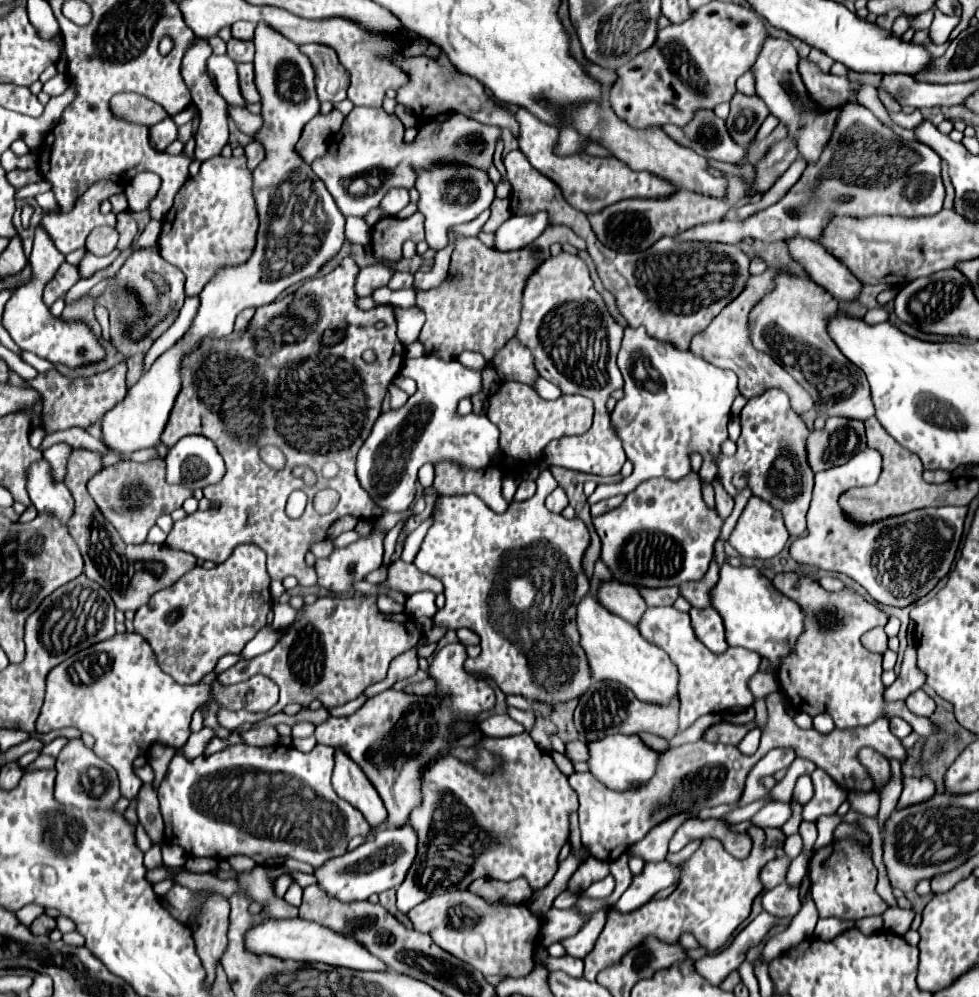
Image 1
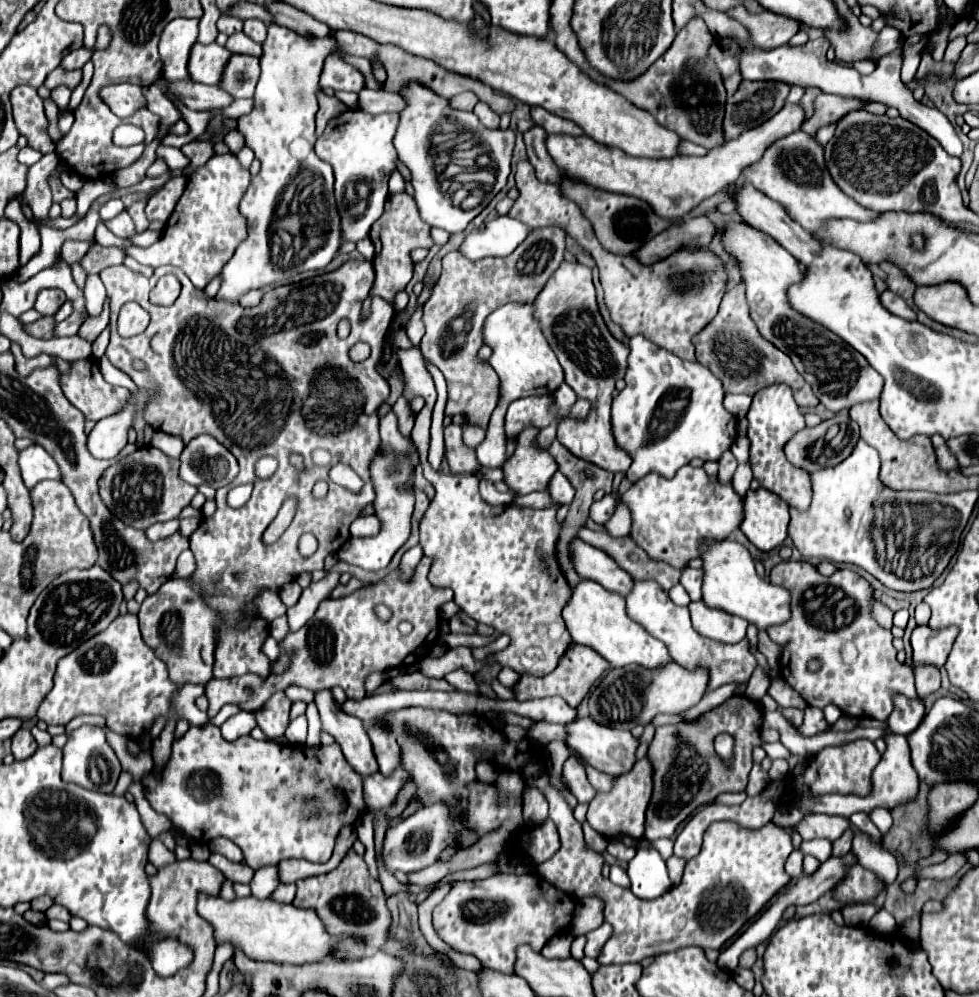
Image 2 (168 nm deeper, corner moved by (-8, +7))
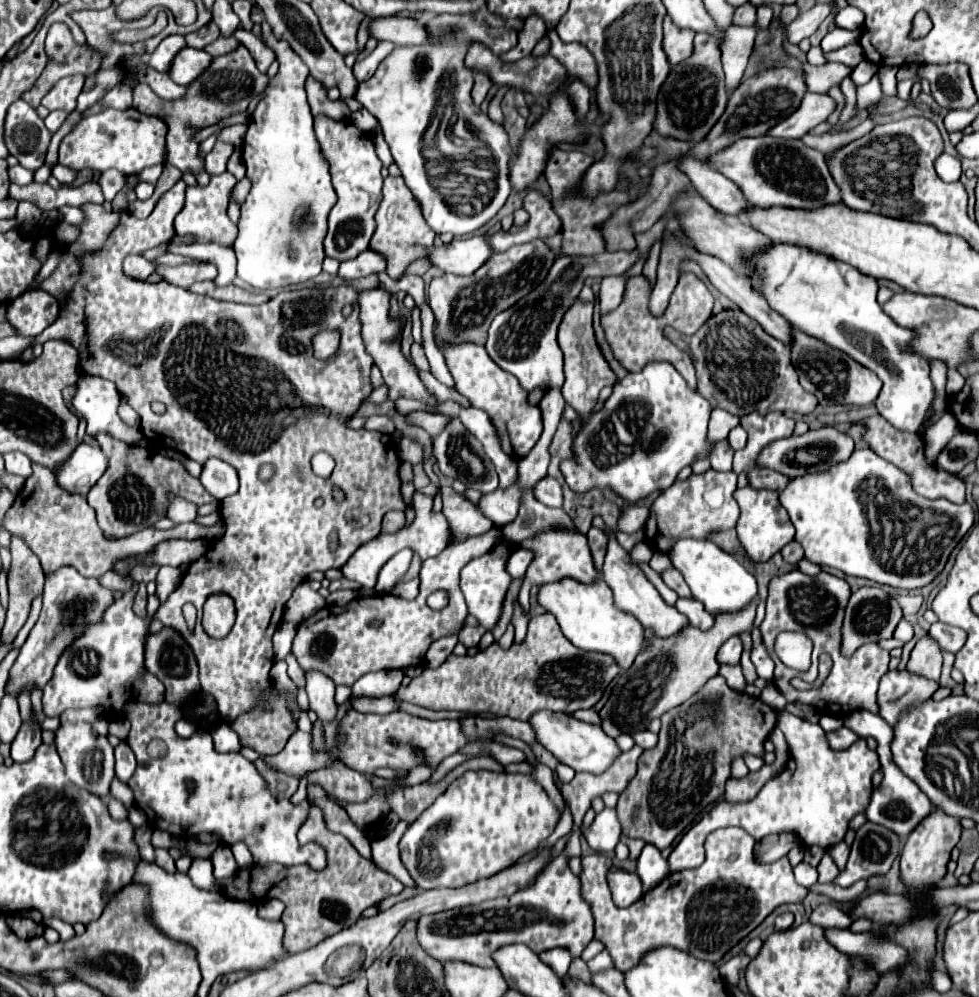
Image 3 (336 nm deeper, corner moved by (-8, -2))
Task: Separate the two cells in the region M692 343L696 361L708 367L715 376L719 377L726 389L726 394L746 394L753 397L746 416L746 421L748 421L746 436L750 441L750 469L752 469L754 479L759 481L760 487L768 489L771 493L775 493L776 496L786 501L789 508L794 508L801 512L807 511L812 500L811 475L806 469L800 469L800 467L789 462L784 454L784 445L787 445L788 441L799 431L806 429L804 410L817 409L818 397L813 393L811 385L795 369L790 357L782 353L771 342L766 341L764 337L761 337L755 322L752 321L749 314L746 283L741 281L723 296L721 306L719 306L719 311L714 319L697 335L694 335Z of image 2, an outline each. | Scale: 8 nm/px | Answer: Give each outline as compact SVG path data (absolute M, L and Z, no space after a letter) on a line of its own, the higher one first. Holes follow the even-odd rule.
M743 281L723 296L714 319L694 335L692 343L696 361L719 377L726 394L755 395L765 387L783 383L791 387L797 406L804 410L817 409L818 397L813 393L811 385L795 369L790 357L761 337L749 314L746 283Z
M783 383L765 387L752 397L746 416L746 436L750 441L750 469L754 479L759 481L760 487L768 489L786 501L789 508L807 511L812 500L811 475L806 469L792 465L784 454L784 445L807 427L804 409L797 406L791 387Z

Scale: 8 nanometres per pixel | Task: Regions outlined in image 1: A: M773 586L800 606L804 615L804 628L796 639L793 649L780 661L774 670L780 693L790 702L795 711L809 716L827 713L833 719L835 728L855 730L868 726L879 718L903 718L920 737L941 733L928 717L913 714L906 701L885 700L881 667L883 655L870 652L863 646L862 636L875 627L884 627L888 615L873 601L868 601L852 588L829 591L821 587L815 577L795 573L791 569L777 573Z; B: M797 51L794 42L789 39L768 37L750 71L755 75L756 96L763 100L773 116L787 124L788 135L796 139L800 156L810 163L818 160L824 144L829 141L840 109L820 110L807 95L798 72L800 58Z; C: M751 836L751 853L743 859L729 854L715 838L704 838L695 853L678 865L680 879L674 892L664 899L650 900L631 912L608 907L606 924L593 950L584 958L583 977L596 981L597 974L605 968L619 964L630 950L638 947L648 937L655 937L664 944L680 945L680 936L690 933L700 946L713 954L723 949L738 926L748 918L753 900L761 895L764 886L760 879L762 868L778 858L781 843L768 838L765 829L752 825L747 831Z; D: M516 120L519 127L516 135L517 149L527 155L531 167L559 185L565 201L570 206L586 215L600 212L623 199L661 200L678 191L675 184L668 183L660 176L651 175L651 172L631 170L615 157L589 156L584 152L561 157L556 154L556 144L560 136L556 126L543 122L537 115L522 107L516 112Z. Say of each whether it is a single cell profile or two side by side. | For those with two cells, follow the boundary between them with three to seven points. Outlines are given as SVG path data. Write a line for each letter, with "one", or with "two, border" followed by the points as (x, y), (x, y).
A: one
B: one
C: one
D: one

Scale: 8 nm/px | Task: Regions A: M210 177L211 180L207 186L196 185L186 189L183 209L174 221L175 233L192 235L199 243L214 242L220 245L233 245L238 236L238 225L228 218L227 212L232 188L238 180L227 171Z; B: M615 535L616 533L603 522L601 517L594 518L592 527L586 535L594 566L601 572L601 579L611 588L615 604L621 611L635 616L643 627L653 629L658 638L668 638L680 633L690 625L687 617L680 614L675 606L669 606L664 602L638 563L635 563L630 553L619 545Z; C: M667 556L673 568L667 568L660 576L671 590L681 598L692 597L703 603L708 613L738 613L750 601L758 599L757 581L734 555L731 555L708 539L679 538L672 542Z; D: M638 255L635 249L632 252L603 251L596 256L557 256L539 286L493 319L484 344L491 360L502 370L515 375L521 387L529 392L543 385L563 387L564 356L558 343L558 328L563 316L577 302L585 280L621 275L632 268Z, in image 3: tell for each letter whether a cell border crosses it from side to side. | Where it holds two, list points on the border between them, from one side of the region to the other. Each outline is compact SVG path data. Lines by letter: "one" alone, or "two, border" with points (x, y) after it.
A: one
B: two, border (592, 527), (598, 527), (606, 533), (601, 571)
C: two, border (673, 568), (682, 576), (692, 596)
D: one

